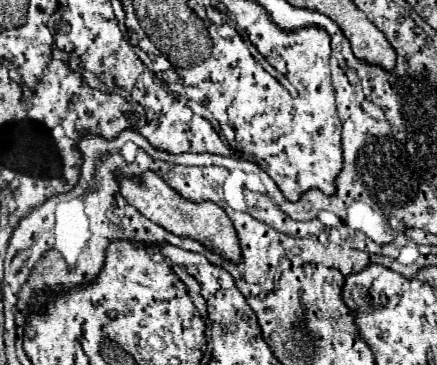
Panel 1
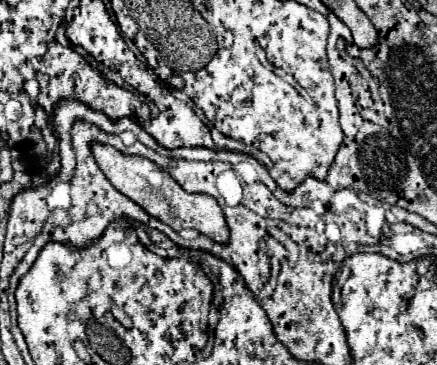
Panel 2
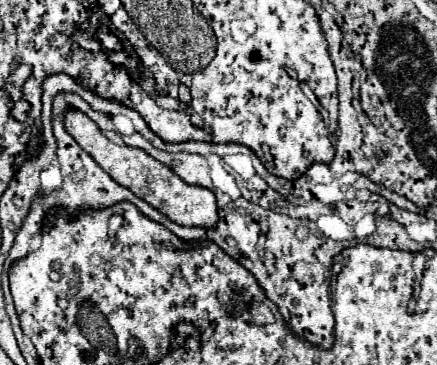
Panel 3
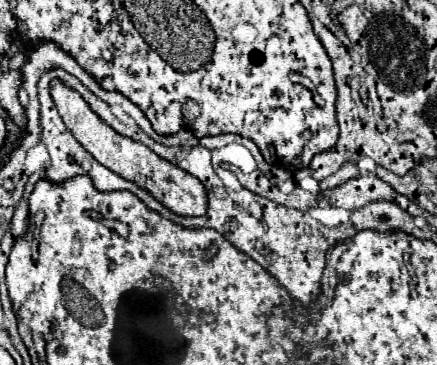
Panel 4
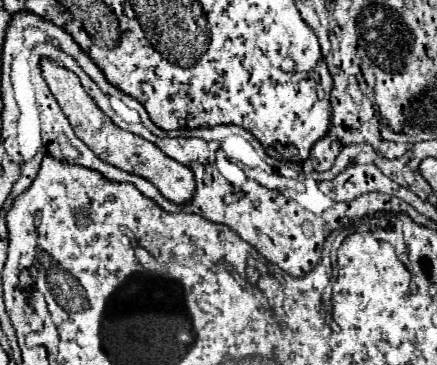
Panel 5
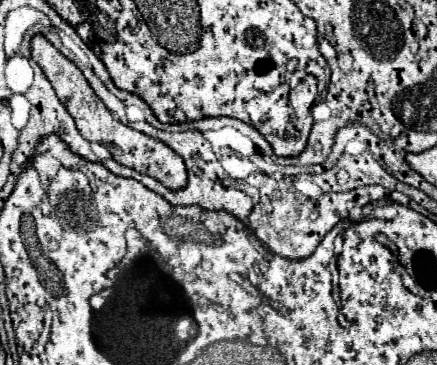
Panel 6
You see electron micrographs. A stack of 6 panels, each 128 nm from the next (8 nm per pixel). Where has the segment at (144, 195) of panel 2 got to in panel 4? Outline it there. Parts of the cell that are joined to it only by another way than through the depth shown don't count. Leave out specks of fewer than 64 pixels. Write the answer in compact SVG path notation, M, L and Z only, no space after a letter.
M52 80L50 82L50 94L54 98L54 104L58 108L58 114L62 116L66 128L74 134L74 138L106 168L110 168L112 172L120 174L126 180L136 182L138 186L146 188L158 202L162 202L166 208L170 208L172 212L180 214L180 216L202 216L206 214L208 208L208 200L206 200L206 190L202 186L202 182L184 172L182 168L178 168L176 164L160 158L156 152L152 152L148 146L134 142L132 138L126 138L118 132L114 132L102 118L98 118L90 106L84 102L84 98L64 86L62 80Z

